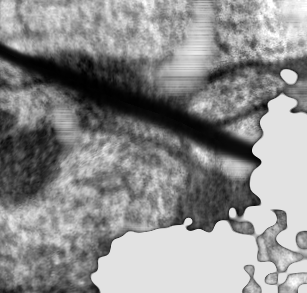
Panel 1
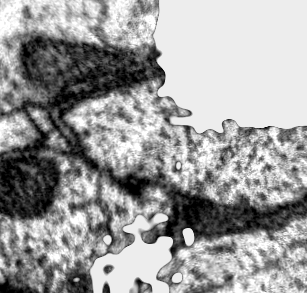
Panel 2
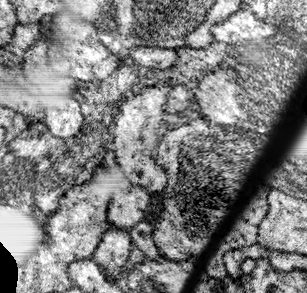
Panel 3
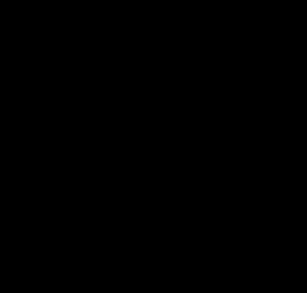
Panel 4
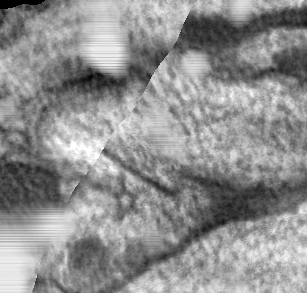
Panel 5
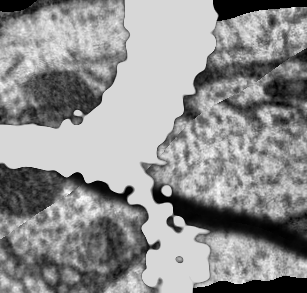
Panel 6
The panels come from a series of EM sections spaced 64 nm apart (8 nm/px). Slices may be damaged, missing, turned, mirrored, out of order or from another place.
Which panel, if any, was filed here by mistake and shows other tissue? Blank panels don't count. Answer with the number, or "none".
3

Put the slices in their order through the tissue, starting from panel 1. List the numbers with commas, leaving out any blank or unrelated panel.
1, 2, 6, 5

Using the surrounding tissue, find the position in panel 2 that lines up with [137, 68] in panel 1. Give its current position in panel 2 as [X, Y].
[139, 50]

